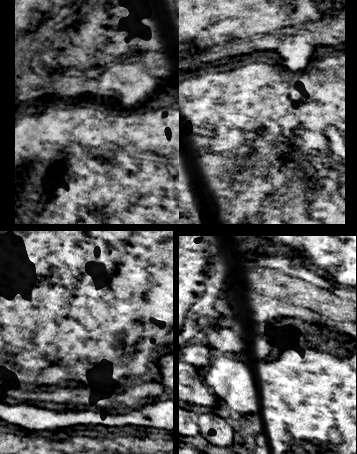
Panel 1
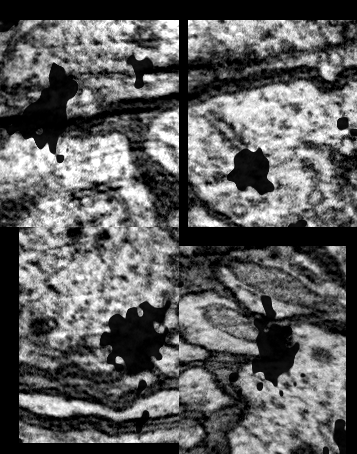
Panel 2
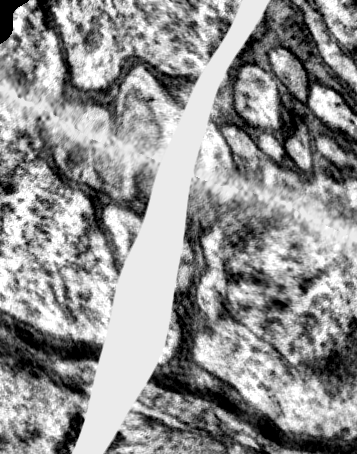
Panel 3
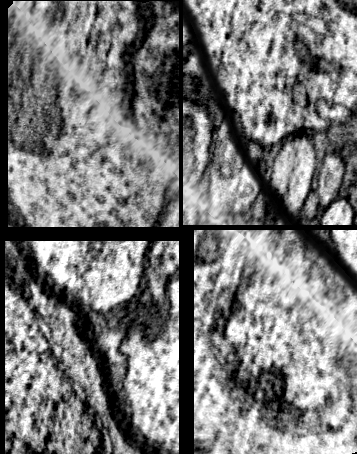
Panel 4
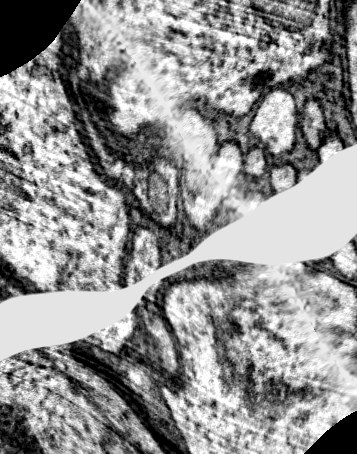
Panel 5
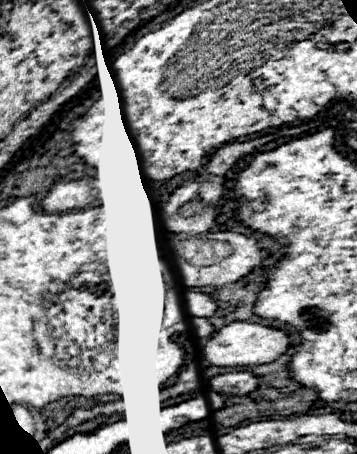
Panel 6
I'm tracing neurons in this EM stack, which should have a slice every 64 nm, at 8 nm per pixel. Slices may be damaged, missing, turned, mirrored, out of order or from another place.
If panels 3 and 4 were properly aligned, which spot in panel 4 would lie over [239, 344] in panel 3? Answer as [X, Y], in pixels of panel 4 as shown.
[169, 337]

